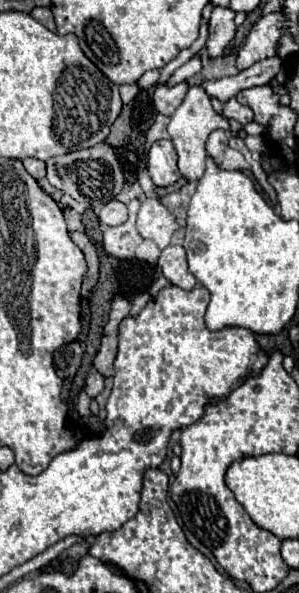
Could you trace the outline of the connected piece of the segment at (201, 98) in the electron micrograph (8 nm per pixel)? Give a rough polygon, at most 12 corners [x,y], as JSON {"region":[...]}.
{"region":[[190,86],[168,134],[178,170],[202,178],[204,144],[216,128],[230,130],[200,86]]}

